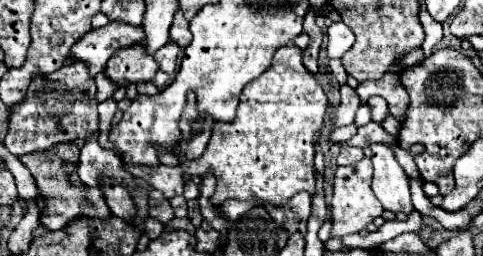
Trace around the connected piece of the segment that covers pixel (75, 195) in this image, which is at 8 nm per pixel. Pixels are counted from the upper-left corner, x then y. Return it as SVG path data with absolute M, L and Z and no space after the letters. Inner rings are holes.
M60 143L54 151L36 151L36 153L28 153L28 155L22 155L20 161L30 169L32 177L36 179L36 185L38 185L38 191L40 195L48 197L46 201L46 209L44 213L40 215L40 225L46 227L46 229L60 229L60 227L66 227L72 219L78 219L78 217L88 217L88 219L110 219L112 217L112 211L106 203L106 199L102 197L102 191L98 189L78 189L78 187L72 187L68 183L68 173L76 167L78 163L78 147L74 143ZM84 207L84 211L80 211L82 215L78 215L78 209Z

